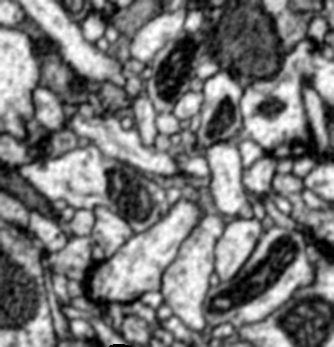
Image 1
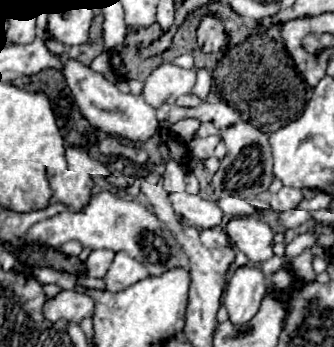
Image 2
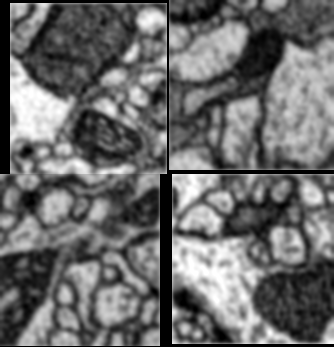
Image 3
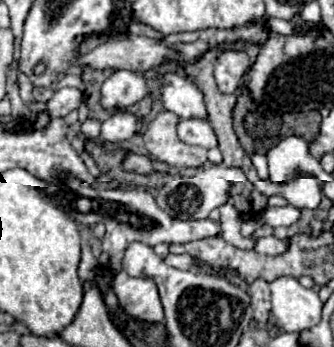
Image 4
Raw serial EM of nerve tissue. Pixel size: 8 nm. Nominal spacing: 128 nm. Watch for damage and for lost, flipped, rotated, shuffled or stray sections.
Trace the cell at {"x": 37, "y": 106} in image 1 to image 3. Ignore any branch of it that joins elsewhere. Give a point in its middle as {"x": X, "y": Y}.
{"x": 240, "y": 147}

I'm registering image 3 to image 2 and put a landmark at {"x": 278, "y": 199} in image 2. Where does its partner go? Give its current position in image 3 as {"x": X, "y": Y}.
{"x": 70, "y": 156}

